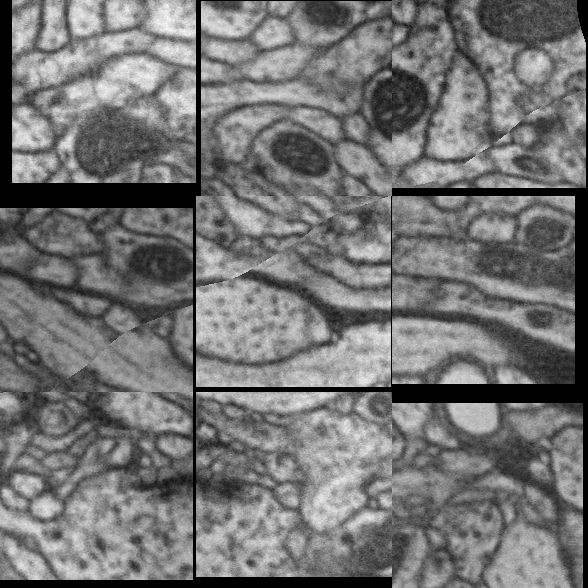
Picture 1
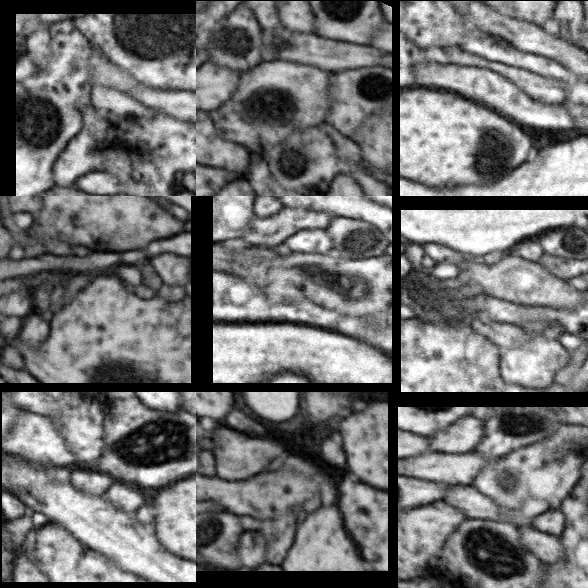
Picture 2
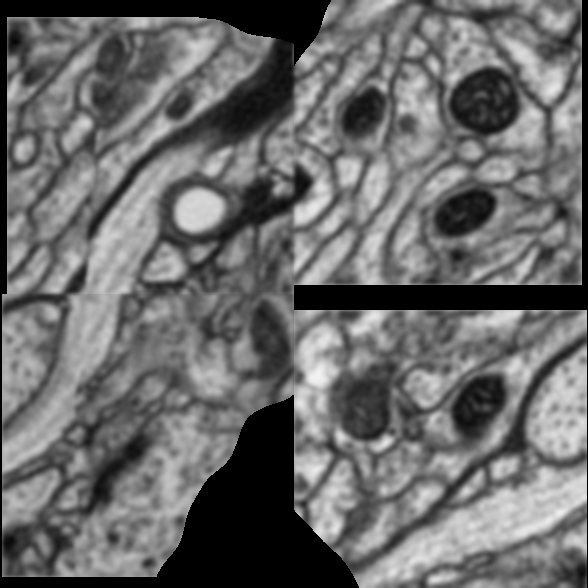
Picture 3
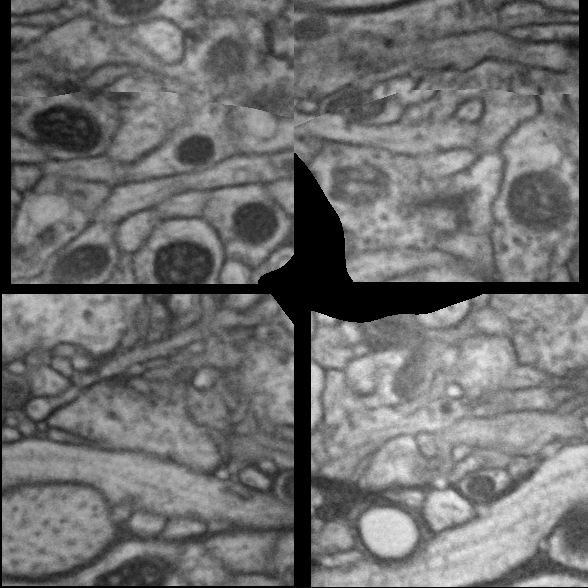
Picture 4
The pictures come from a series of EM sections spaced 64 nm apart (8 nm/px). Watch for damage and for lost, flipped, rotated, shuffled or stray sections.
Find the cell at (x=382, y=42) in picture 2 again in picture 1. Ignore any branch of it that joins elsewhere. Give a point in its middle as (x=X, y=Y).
(x=237, y=53)

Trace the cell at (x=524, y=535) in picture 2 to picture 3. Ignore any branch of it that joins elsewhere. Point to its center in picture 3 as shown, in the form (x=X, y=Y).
(x=497, y=168)

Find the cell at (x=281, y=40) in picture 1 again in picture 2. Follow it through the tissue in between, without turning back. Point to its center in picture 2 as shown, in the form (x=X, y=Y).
(x=461, y=438)

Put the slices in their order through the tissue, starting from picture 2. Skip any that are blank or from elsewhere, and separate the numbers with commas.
2, 4, 3, 1

